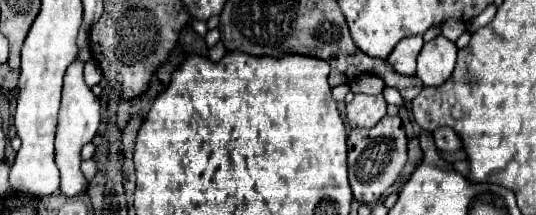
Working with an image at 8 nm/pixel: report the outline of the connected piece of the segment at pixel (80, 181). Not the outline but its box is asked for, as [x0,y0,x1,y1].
[56,62,100,196]

